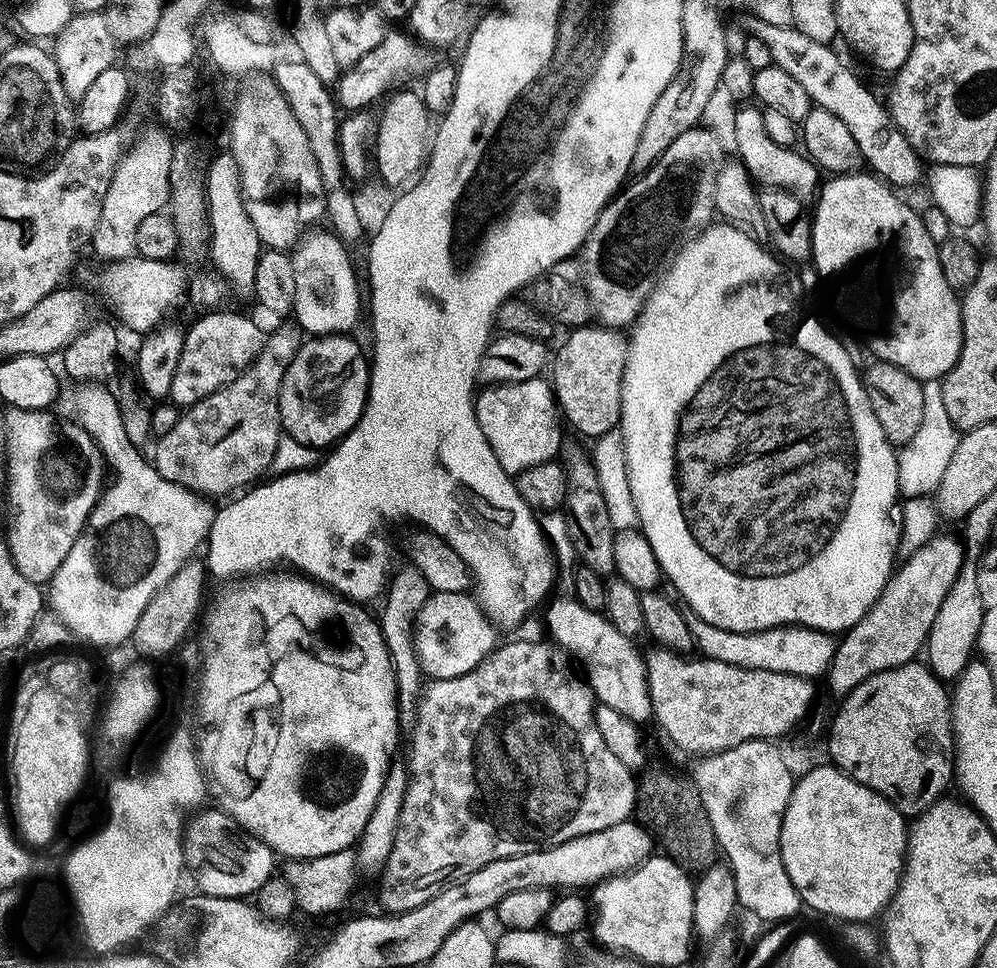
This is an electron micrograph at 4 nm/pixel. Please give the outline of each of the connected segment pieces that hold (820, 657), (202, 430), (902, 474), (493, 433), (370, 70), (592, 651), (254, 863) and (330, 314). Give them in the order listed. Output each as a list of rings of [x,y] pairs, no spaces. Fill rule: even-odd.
[[[693,617],[689,624],[693,641],[703,651],[707,659],[738,665],[744,669],[773,670],[775,673],[794,674],[795,676],[817,679],[825,675],[832,665],[835,652],[835,639],[827,632],[800,625],[784,625],[767,628],[764,631],[736,632],[722,630],[721,627],[706,623],[700,617]]]
[[[280,328],[273,336],[271,333],[251,367],[226,388],[193,404],[157,442],[154,466],[162,478],[205,498],[217,498],[235,488],[247,489],[263,477],[260,475],[271,466],[282,437],[282,378],[286,378],[286,370],[302,343],[301,333],[292,328]]]
[[[927,380],[923,383],[923,408],[921,425],[914,438],[903,445],[897,453],[898,484],[903,499],[927,497],[935,493],[938,483],[942,480],[950,460],[957,449],[960,437],[959,429],[950,422],[950,416],[943,405],[940,380]]]
[[[547,379],[513,380],[492,384],[475,397],[476,417],[482,434],[490,442],[498,462],[509,474],[538,466],[559,453],[562,413]]]
[[[387,29],[380,44],[364,54],[352,67],[345,69],[334,88],[334,96],[341,109],[348,112],[367,109],[374,100],[379,101],[399,78],[425,77],[438,64],[435,49],[417,40],[409,31]]]
[[[575,598],[555,600],[547,605],[548,613],[544,616],[548,632],[553,636],[549,637],[577,661],[580,659],[584,663],[583,671],[597,701],[620,711],[637,726],[644,726],[648,720],[650,722],[653,719],[653,706],[649,698],[648,670],[636,668],[636,655],[641,649],[634,640],[620,633],[603,611],[588,609]]]
[[[223,809],[203,811],[202,826],[185,833],[184,857],[201,895],[218,898],[243,899],[260,891],[262,885],[275,875],[276,854],[261,839],[247,832]]]
[[[320,230],[305,231],[290,252],[294,262],[292,312],[296,316],[295,323],[312,338],[355,333],[356,323],[360,320],[362,284],[356,279],[353,257],[348,257],[350,248],[334,231],[316,231]]]

